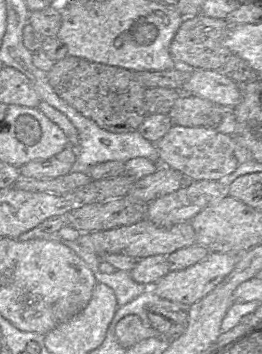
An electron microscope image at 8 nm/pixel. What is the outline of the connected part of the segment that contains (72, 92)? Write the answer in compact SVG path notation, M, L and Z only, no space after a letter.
M75 56L53 63L47 78L54 92L83 116L113 133L136 131L148 111L144 101L145 88L136 72Z

